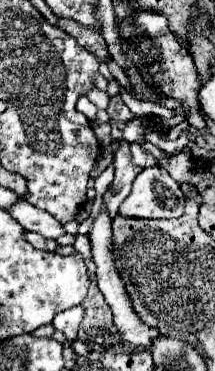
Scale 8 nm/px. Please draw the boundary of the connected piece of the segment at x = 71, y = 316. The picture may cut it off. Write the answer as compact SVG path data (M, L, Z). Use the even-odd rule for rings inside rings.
M72 307L68 311L62 311L60 315L56 315L56 319L52 321L52 325L62 331L66 335L66 339L74 341L76 335L78 335L78 327L80 327L80 321L82 321L82 307Z

